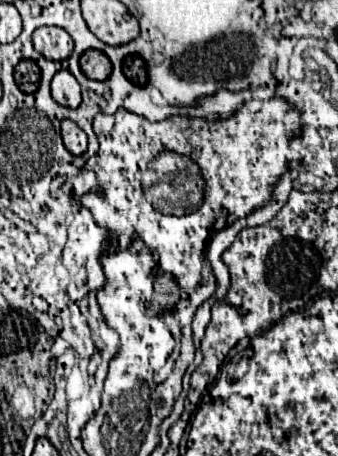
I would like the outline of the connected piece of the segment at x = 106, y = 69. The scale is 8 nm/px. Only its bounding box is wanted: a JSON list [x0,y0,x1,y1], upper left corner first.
[80,50,112,80]

